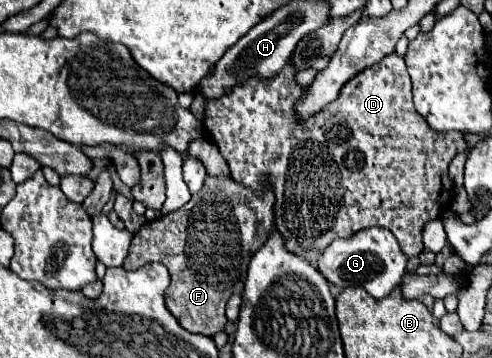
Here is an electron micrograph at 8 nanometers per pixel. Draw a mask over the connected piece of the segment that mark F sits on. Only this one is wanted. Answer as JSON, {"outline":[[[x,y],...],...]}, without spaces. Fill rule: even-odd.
{"outline":[[[206,176],[204,188],[190,198],[190,202],[180,210],[174,210],[170,214],[160,216],[158,220],[146,222],[132,238],[128,258],[124,260],[126,270],[140,268],[146,262],[162,262],[172,276],[172,282],[166,290],[166,306],[174,314],[174,318],[180,322],[182,328],[188,332],[214,336],[216,332],[222,332],[226,326],[226,314],[224,306],[226,300],[232,294],[240,294],[246,280],[246,270],[250,264],[252,254],[266,242],[268,230],[274,228],[274,192],[268,186],[262,194],[252,192],[250,188],[234,182],[234,178],[222,178],[222,176]],[[208,194],[218,194],[220,200],[206,200]]]}

